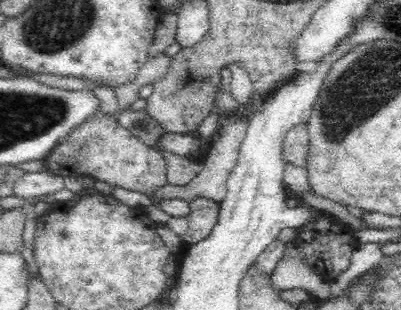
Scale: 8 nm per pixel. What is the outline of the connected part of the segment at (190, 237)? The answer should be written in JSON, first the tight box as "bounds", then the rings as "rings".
{"bounds":[180,198,219,247],"rings":[[[197,198],[187,203],[188,214],[184,217],[188,222],[188,229],[180,235],[182,247],[192,247],[196,243],[206,240],[216,226],[219,215],[218,203],[206,198]]]}

